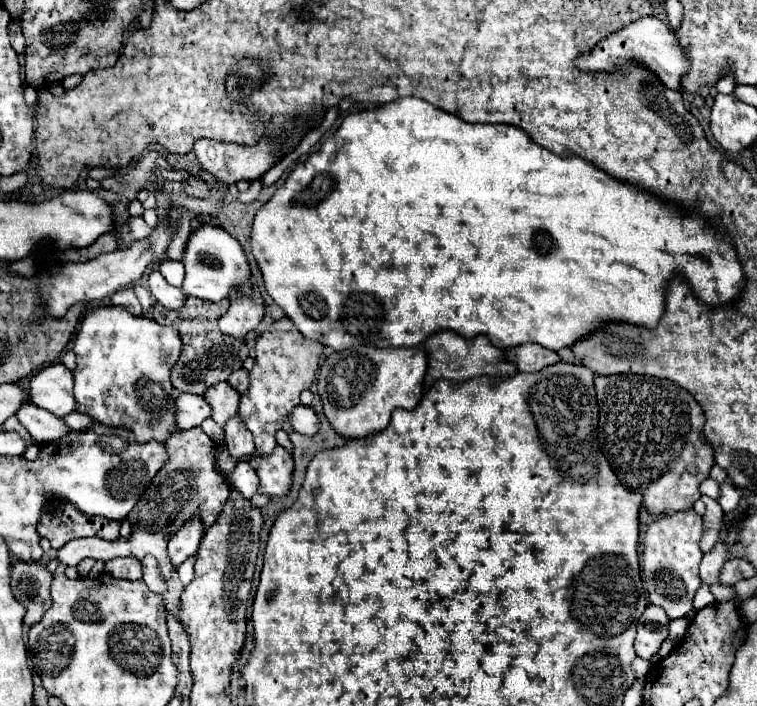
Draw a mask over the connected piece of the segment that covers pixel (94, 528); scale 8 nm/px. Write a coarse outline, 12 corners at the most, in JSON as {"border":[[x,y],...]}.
{"border":[[49,507],[37,531],[61,549],[75,537],[121,539],[119,521]]}

